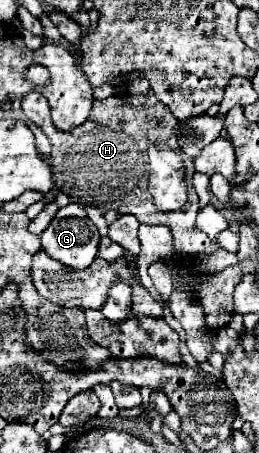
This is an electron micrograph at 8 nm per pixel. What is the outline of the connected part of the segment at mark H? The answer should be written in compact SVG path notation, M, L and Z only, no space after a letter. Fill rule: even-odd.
M31 91L23 97L21 103L23 113L29 117L31 123L41 127L41 131L49 137L53 149L51 149L51 169L53 169L53 181L55 189L61 193L67 193L73 203L79 205L91 205L99 207L103 211L115 209L125 213L133 213L141 223L149 225L167 225L173 233L175 231L187 231L187 235L177 237L179 251L191 251L185 255L197 255L197 253L215 253L219 249L217 243L213 243L203 231L195 227L195 217L199 207L195 189L191 181L187 179L189 189L189 201L185 209L177 211L159 211L151 199L151 193L147 191L147 173L149 171L137 171L137 153L147 153L151 139L171 137L171 131L177 125L177 119L161 105L153 91L147 95L119 95L119 97L107 97L103 101L95 101L89 121L85 125L79 125L71 133L61 133L53 127L49 119L47 99L39 91ZM139 109L139 111L137 111ZM189 217L189 223L187 223ZM185 243L185 245L183 245Z

